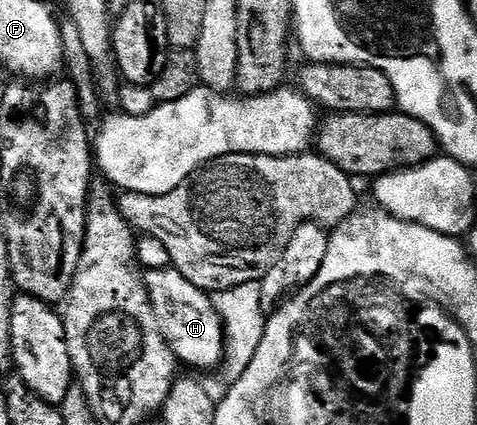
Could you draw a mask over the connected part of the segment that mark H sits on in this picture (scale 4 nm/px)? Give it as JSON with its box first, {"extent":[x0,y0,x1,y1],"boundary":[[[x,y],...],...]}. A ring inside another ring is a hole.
{"extent":[146,269,226,367],"boundary":[[[165,269],[163,271],[148,271],[146,275],[148,294],[152,298],[152,307],[160,318],[164,340],[170,345],[170,349],[176,354],[181,364],[189,363],[192,367],[216,367],[225,362],[226,338],[225,326],[220,315],[216,311],[213,296],[201,287],[195,287],[191,280],[187,279],[181,271]]]}

